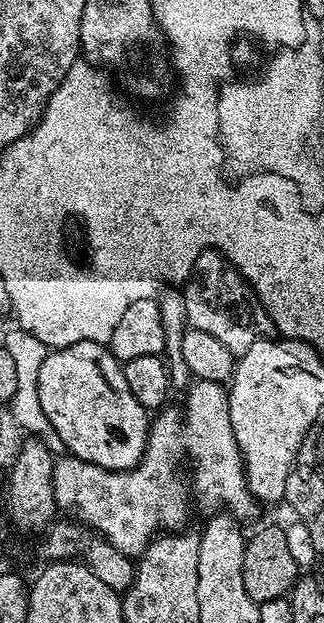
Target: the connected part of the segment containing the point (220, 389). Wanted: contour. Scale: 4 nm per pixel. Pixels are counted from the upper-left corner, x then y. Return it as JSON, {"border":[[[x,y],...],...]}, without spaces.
{"border":[[[194,380],[192,384],[184,390],[185,396],[185,422],[181,422],[181,413],[172,407],[166,407],[152,418],[149,426],[149,438],[145,444],[145,454],[141,456],[141,462],[133,469],[104,469],[95,463],[87,463],[83,459],[72,455],[61,455],[53,462],[53,490],[55,491],[55,499],[57,500],[58,510],[62,514],[72,515],[82,526],[90,525],[94,534],[100,535],[105,540],[110,541],[115,548],[128,557],[137,559],[145,552],[147,546],[153,542],[154,537],[158,536],[162,531],[177,531],[182,528],[181,525],[189,517],[189,493],[185,490],[185,481],[177,474],[177,464],[184,459],[185,453],[193,460],[193,493],[197,496],[197,501],[205,509],[213,509],[209,511],[228,511],[232,516],[238,519],[246,519],[259,508],[258,502],[255,500],[252,493],[249,491],[249,484],[245,478],[245,461],[241,458],[239,451],[239,443],[235,437],[235,431],[231,425],[231,415],[229,414],[229,394],[226,386],[219,381],[198,381]]]}

